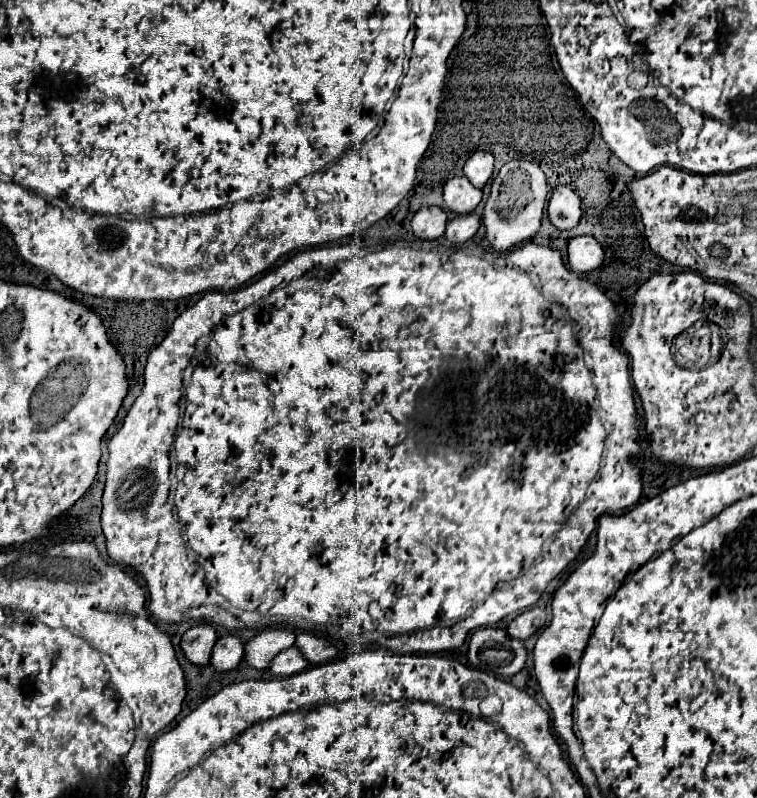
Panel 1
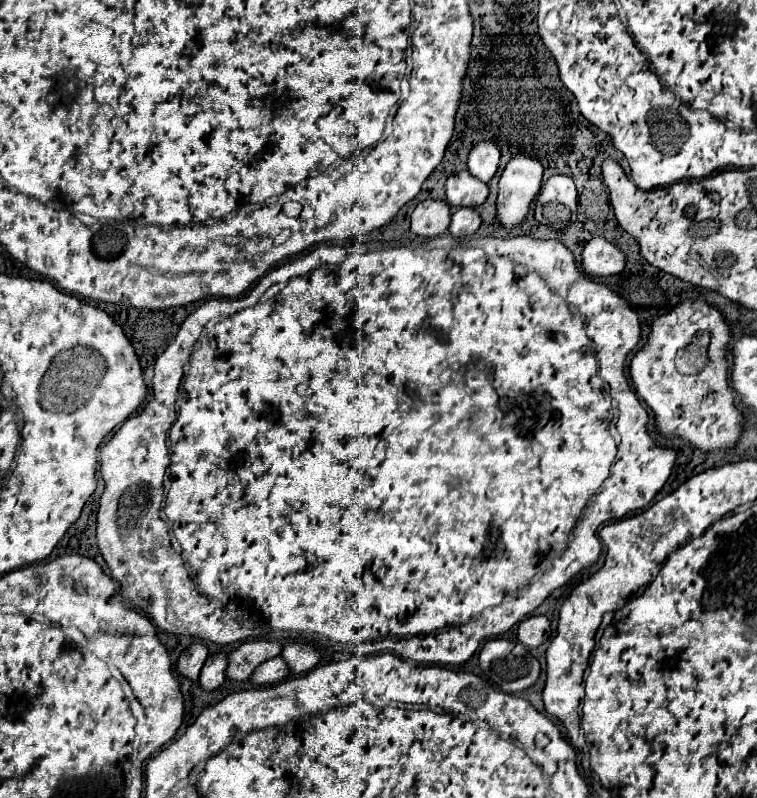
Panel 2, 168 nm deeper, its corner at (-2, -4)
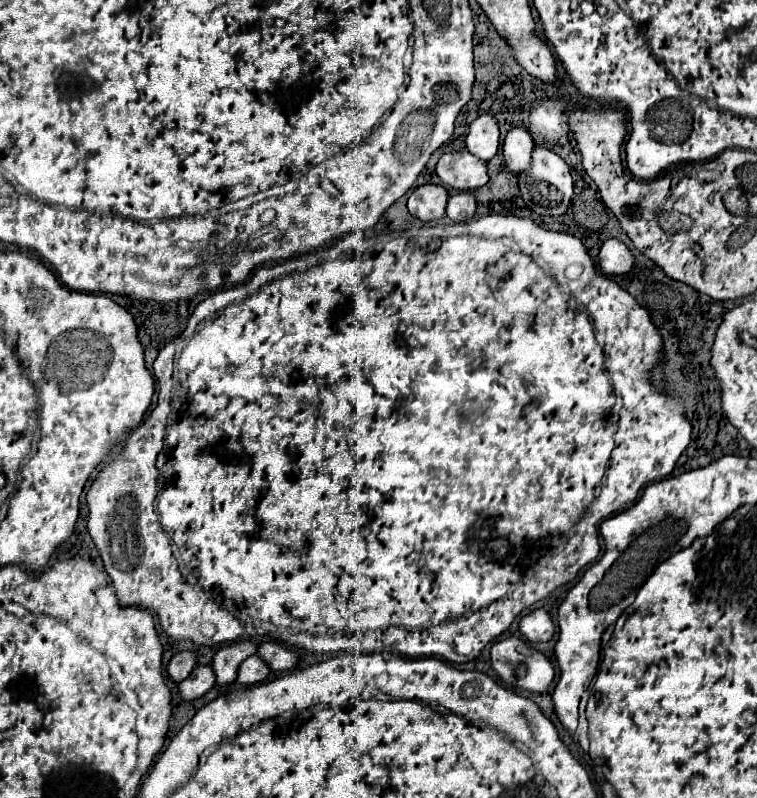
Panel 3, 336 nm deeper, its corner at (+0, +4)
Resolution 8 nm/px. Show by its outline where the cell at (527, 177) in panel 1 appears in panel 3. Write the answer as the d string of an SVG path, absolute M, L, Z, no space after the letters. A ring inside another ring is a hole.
M511 128L507 132L503 154L505 154L505 162L511 172L519 174L529 168L531 150L533 150L533 140L525 128Z

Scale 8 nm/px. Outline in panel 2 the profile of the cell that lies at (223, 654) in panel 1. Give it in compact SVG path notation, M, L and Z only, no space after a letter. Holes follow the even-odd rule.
M213 654L207 658L207 662L203 664L201 676L199 676L199 684L203 690L215 690L223 684L225 680L225 670L227 670L229 658L227 654Z

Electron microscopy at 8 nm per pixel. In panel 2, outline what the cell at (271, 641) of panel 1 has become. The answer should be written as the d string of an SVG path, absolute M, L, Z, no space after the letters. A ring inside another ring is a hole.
M249 640L243 642L235 652L229 656L229 666L227 666L227 678L229 680L247 680L251 678L253 670L279 656L281 654L281 644L279 642L269 642L269 640Z

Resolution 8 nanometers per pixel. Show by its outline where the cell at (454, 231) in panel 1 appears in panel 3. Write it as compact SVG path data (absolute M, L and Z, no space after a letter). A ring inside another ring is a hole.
M459 192L459 194L449 196L447 216L453 222L469 222L475 216L475 208L477 208L475 196L469 192Z

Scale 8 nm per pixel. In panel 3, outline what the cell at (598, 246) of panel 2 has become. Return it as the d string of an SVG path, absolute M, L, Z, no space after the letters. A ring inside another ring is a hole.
M611 238L607 240L603 246L601 246L601 252L599 252L599 266L605 274L609 276L615 276L615 274L627 274L633 270L635 266L635 258L631 256L629 248L617 240L617 238Z

